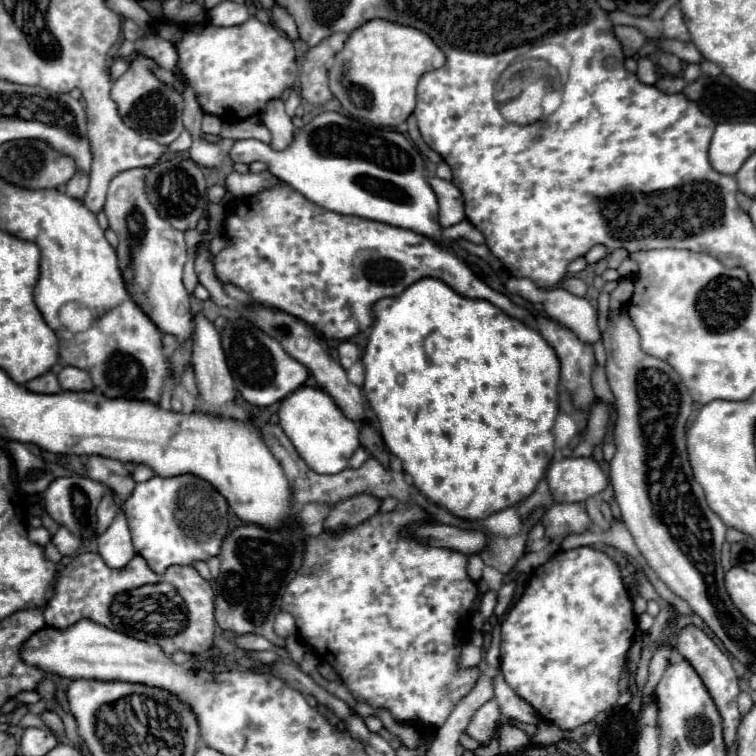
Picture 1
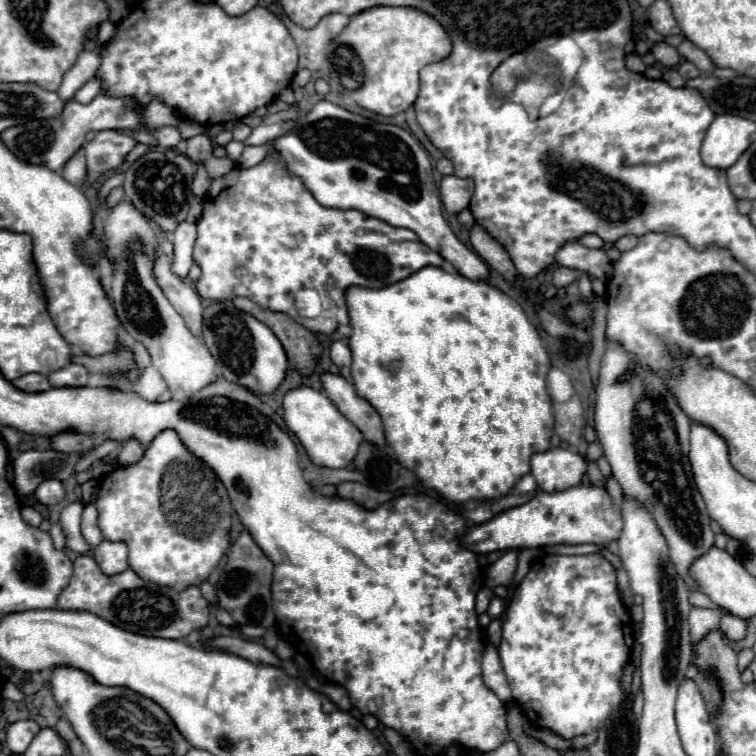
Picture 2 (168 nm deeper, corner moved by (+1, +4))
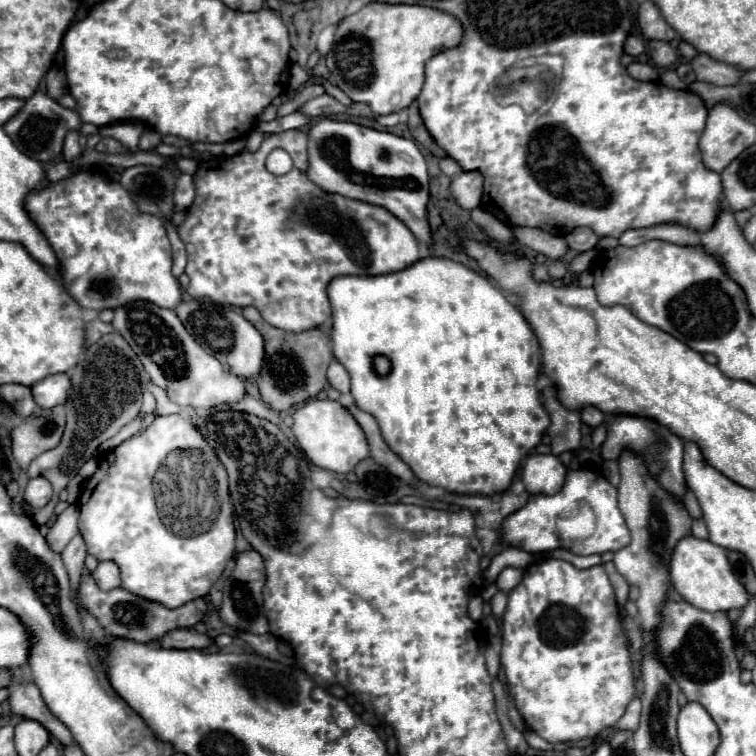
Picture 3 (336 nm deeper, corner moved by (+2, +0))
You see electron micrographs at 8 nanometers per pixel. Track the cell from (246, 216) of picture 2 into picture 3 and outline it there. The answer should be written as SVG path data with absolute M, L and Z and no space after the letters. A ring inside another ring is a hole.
M293 129L293 131L283 131L283 133L275 133L275 135L269 135L261 147L257 151L241 151L237 155L231 155L231 157L213 157L213 159L207 159L207 161L201 161L195 175L193 175L193 183L195 183L195 199L191 203L189 209L185 209L185 219L181 225L177 225L177 233L181 237L181 241L185 243L187 247L187 255L189 255L189 261L187 261L187 267L185 267L185 273L189 275L189 295L191 297L209 297L213 299L215 303L227 303L227 305L233 305L233 307L257 307L263 315L263 319L273 325L273 327L279 327L283 331L293 331L293 333L301 333L305 329L313 329L313 327L319 327L321 323L325 323L329 317L331 317L331 307L329 307L329 301L327 301L327 283L333 279L333 277L339 277L339 275L383 275L383 273L393 273L393 271L399 271L399 269L405 269L409 267L411 263L415 263L417 259L421 259L421 253L419 253L419 243L415 239L415 235L405 227L403 221L399 221L393 213L389 213L387 209L379 207L379 205L371 205L371 203L365 203L365 201L355 201L355 199L347 199L343 195L337 195L337 193L327 193L323 191L321 187L317 187L313 181L309 181L307 177L307 135L299 129ZM273 149L285 149L291 159L293 159L293 169L285 175L271 175L267 169L265 169L265 159L267 155L273 151Z

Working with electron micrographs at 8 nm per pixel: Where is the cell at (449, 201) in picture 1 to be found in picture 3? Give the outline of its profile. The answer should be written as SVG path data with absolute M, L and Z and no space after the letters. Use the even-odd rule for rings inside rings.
M463 171L451 181L451 193L463 209L475 209L481 203L483 175L479 171Z

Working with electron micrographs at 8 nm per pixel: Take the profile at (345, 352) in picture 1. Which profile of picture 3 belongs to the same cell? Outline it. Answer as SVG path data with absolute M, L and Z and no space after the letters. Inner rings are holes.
M333 361L329 365L329 371L327 371L327 377L329 377L329 385L333 389L337 389L339 393L349 393L349 373L345 371L345 367L337 361Z

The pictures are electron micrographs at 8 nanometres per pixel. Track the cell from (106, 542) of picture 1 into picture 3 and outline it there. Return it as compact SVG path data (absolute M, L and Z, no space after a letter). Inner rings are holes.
M101 561L93 573L93 579L103 591L111 591L121 587L121 577L119 577L119 567L113 561Z

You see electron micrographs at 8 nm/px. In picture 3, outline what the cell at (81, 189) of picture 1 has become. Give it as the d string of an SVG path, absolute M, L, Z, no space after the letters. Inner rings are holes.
M69 131L69 135L65 135L63 155L65 155L65 161L73 161L81 155L81 145L79 145L79 133L77 131Z

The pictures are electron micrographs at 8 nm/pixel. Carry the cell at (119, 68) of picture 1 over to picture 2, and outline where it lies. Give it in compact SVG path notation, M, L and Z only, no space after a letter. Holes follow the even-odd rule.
M92 77L82 89L78 89L76 91L76 95L74 95L74 99L78 101L78 103L90 103L98 93L100 93L100 89L102 89L102 79L100 77Z

